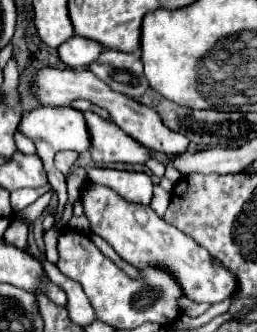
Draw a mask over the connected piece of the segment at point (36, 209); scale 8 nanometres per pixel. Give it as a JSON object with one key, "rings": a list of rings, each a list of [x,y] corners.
{"rings":[[[49,189],[47,193],[43,193],[33,205],[29,205],[25,211],[21,211],[21,213],[17,213],[17,217],[25,217],[25,219],[31,219],[31,221],[35,221],[43,211],[45,211],[45,207],[49,205],[49,201],[51,201],[51,197],[53,197],[53,189]]]}

